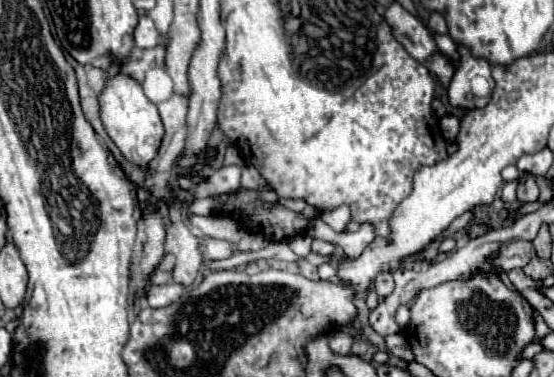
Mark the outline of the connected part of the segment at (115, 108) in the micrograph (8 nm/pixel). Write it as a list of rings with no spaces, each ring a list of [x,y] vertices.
[[[122,73],[110,75],[98,101],[100,101],[100,115],[102,115],[104,129],[114,141],[114,145],[130,163],[138,167],[146,167],[158,155],[164,137],[164,125],[156,105],[150,103],[148,97],[142,93],[142,85]]]

